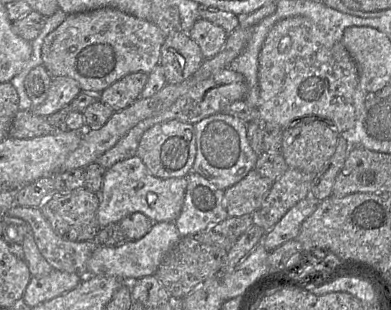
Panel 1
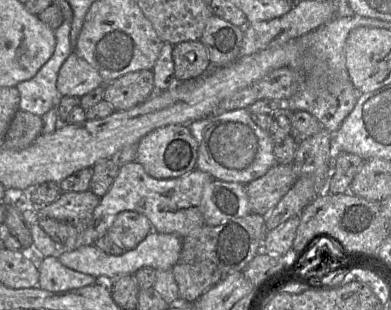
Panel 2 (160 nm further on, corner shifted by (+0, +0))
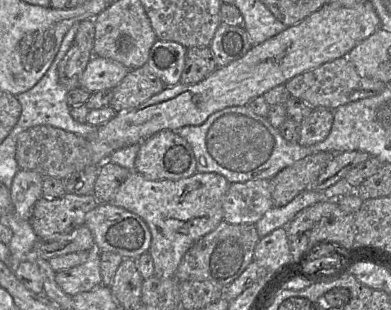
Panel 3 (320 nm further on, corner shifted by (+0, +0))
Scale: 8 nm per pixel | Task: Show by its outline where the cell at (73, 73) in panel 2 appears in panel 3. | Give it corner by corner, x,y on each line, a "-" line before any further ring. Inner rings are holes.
94,56
80,77
79,87
90,93
112,90
129,71
119,62

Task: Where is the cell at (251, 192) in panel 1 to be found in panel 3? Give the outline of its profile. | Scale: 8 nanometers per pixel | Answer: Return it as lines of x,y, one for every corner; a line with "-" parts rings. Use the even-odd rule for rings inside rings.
326,151
306,156
269,179
274,207
286,205
299,193
308,189
310,183
317,179
334,154
336,153

